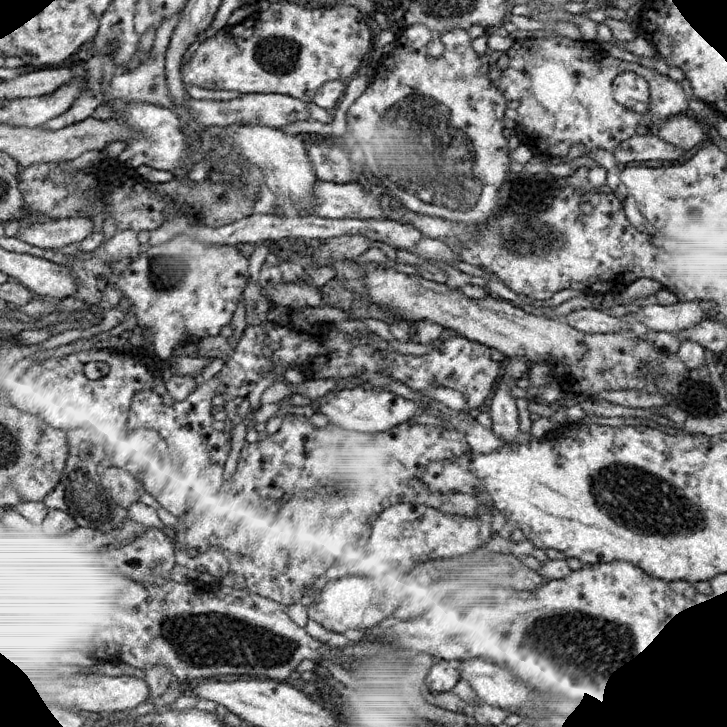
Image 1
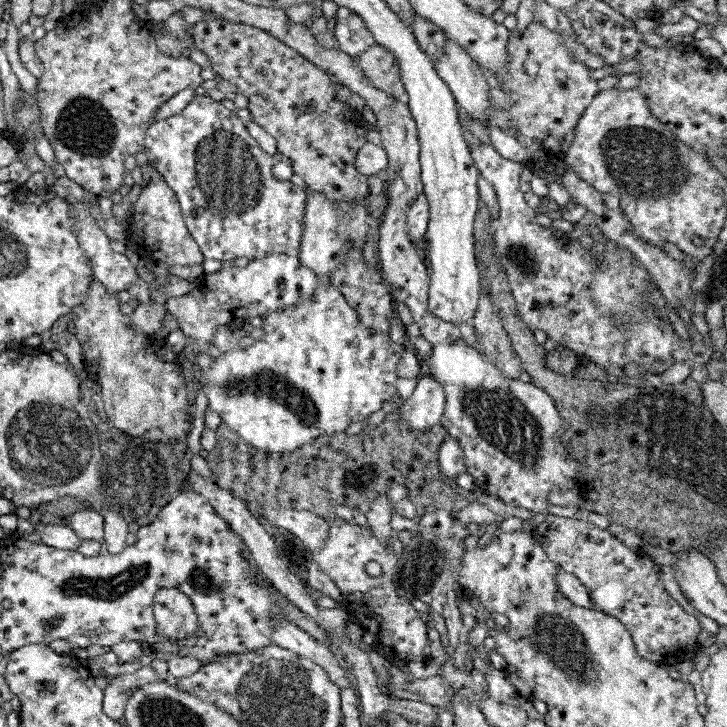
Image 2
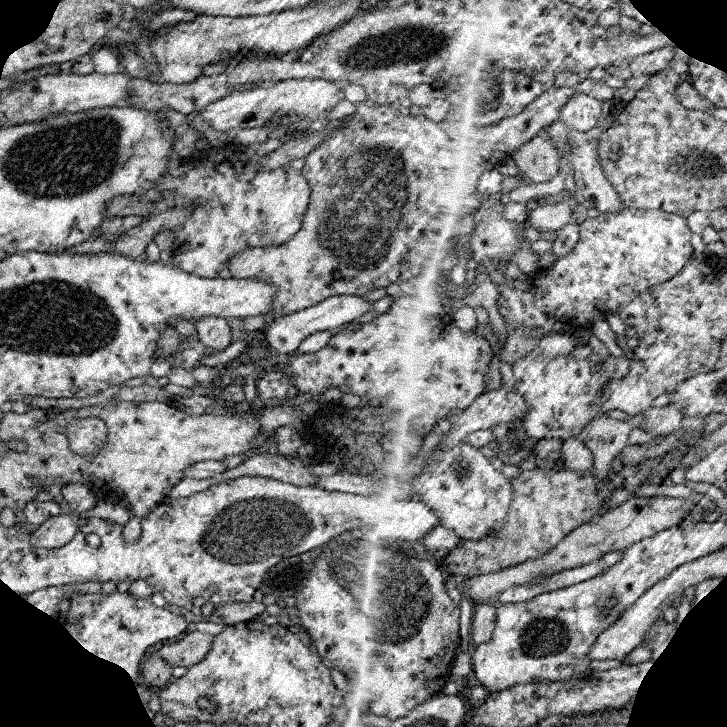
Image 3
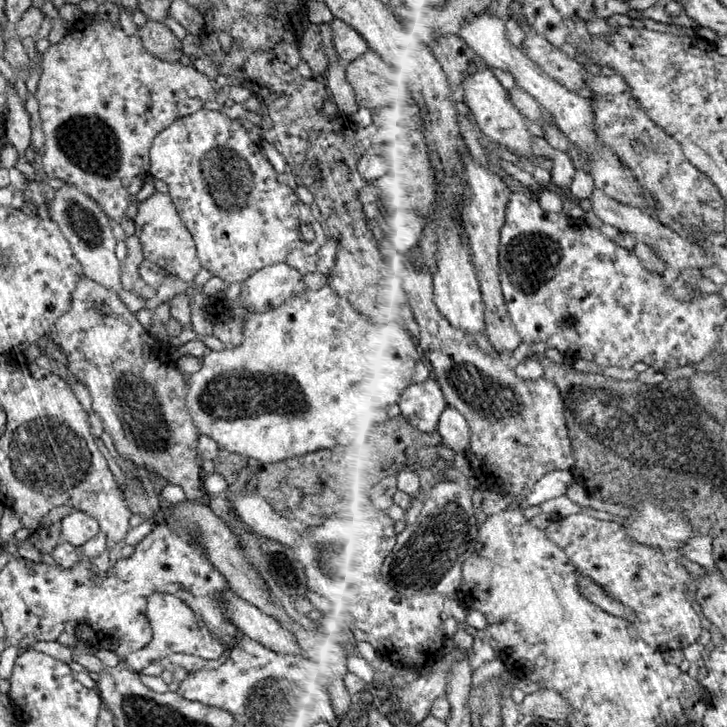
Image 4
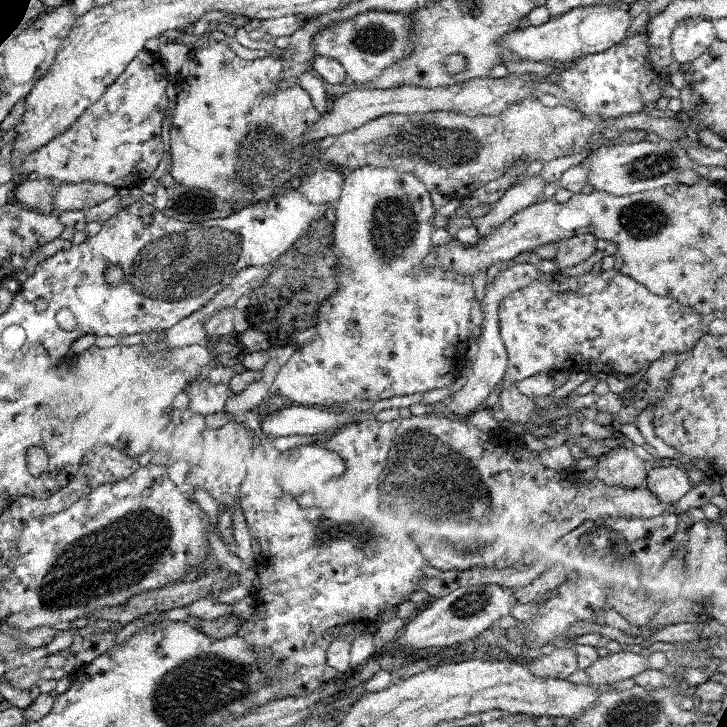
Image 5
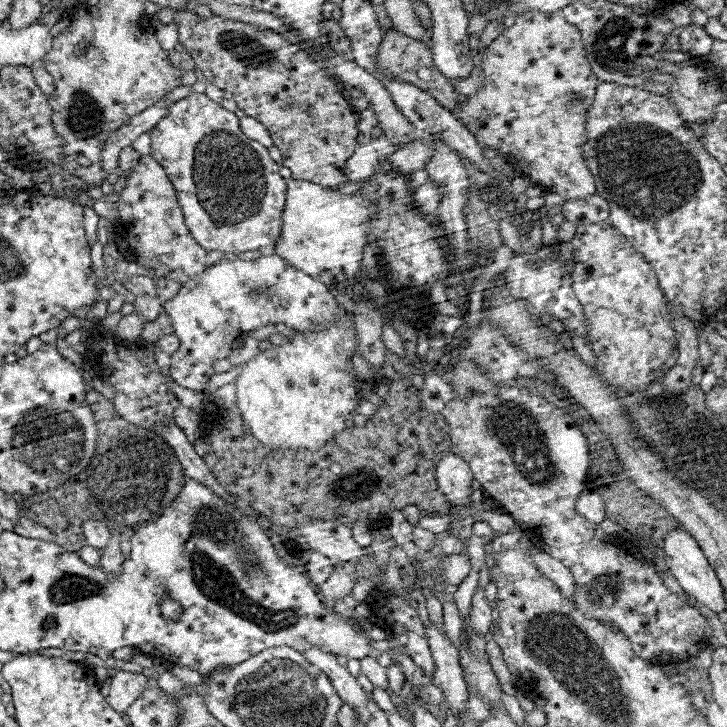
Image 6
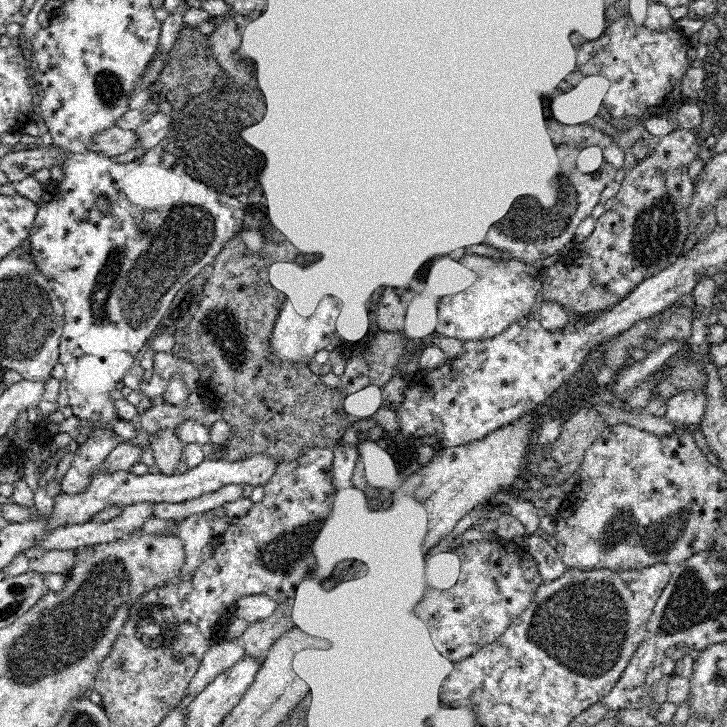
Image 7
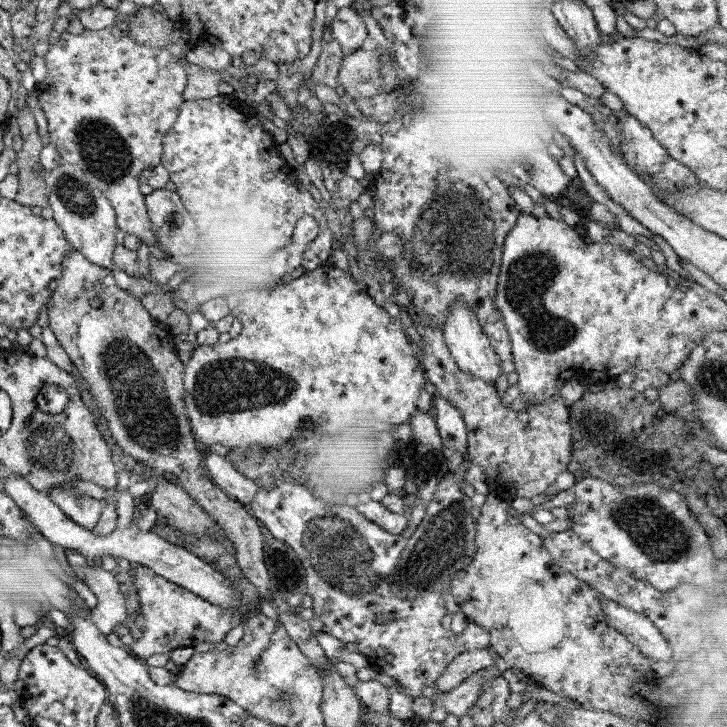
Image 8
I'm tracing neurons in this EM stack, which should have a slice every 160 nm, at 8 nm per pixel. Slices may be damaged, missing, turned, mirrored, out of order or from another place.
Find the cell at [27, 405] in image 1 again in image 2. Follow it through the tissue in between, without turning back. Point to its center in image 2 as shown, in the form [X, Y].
[204, 153]

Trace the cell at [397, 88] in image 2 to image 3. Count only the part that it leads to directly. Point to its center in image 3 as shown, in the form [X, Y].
[536, 160]

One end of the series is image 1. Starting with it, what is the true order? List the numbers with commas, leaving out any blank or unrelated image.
1, 3, 5, 8, 4, 2, 6, 7

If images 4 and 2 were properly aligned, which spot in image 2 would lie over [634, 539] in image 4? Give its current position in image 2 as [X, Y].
[632, 548]

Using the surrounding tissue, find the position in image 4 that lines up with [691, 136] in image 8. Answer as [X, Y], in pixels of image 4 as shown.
[693, 127]

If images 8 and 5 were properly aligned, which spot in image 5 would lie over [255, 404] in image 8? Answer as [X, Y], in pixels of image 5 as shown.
[365, 246]

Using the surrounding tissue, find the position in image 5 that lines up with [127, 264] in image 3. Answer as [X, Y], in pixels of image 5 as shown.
[212, 565]

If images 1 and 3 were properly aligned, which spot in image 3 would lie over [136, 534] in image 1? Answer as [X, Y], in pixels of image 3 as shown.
[510, 132]

